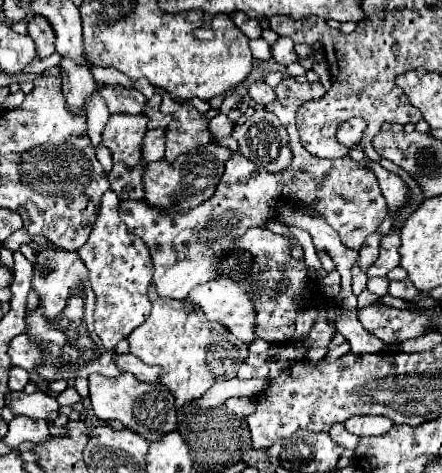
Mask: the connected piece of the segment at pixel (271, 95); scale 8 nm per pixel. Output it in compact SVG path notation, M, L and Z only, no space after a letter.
M263 81L253 83L249 87L249 95L251 95L251 99L255 103L261 103L261 105L267 105L267 103L271 103L275 99L275 91L267 83L263 83Z

